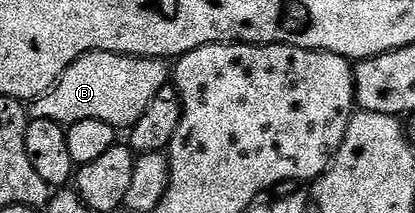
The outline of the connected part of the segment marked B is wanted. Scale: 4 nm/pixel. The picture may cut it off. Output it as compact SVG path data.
M92 51L74 60L46 94L27 104L28 117L61 125L93 119L106 121L106 125L117 129L131 129L138 117L146 113L146 105L150 105L158 89L169 86L168 67L169 64L163 59Z

